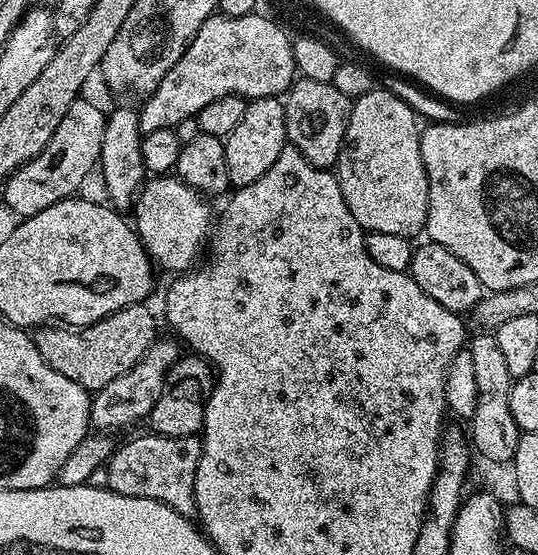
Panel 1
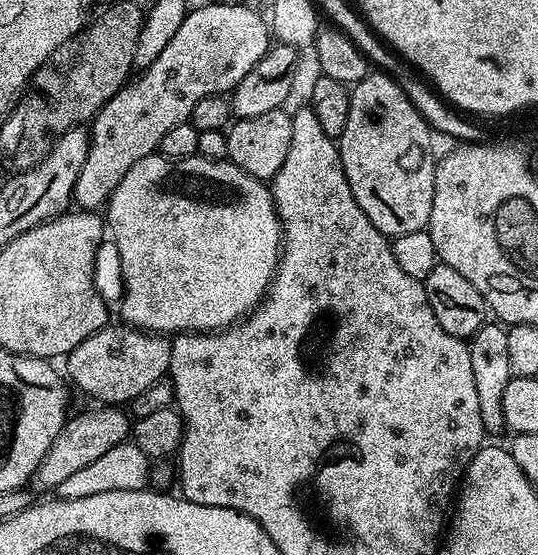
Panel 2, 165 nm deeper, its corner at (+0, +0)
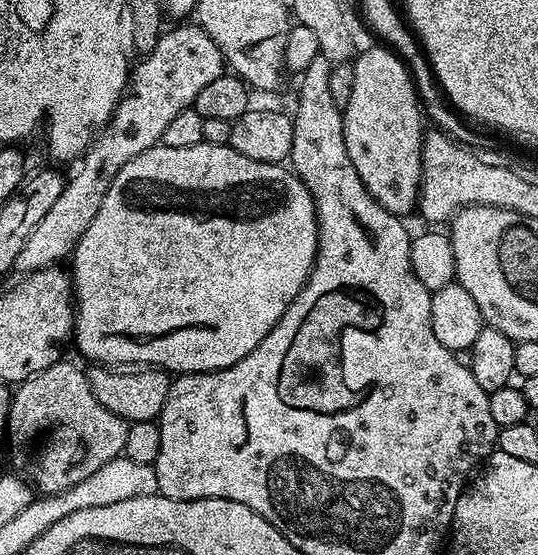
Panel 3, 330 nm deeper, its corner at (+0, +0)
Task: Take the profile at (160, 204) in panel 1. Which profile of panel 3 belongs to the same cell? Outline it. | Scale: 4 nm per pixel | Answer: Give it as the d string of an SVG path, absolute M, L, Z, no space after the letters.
M159 143L156 147L130 158L122 170L110 182L106 198L94 222L86 226L86 234L76 243L70 257L70 279L74 289L74 341L76 348L92 360L96 366L151 366L169 374L185 372L217 372L234 362L242 362L270 330L286 314L290 302L298 298L302 286L308 281L316 261L318 246L318 226L316 207L310 198L310 190L297 178L291 167L270 162L254 162L246 154L238 154L227 144L206 144L198 146L166 146Z

